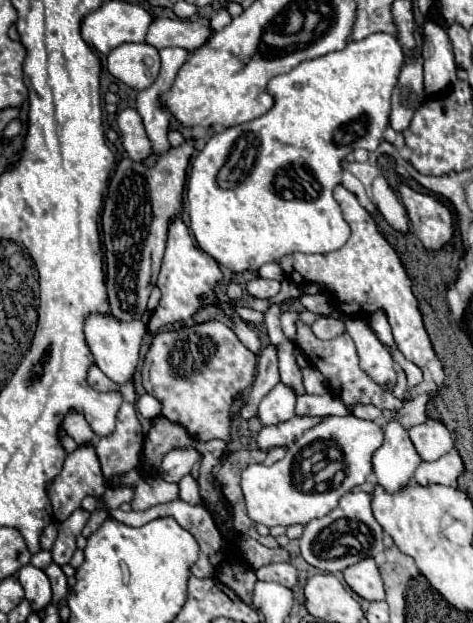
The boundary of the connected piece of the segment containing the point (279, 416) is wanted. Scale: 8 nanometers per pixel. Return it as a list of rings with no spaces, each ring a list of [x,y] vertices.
[[[276,384],[258,404],[258,418],[264,426],[286,422],[294,416],[296,394],[286,384]]]

